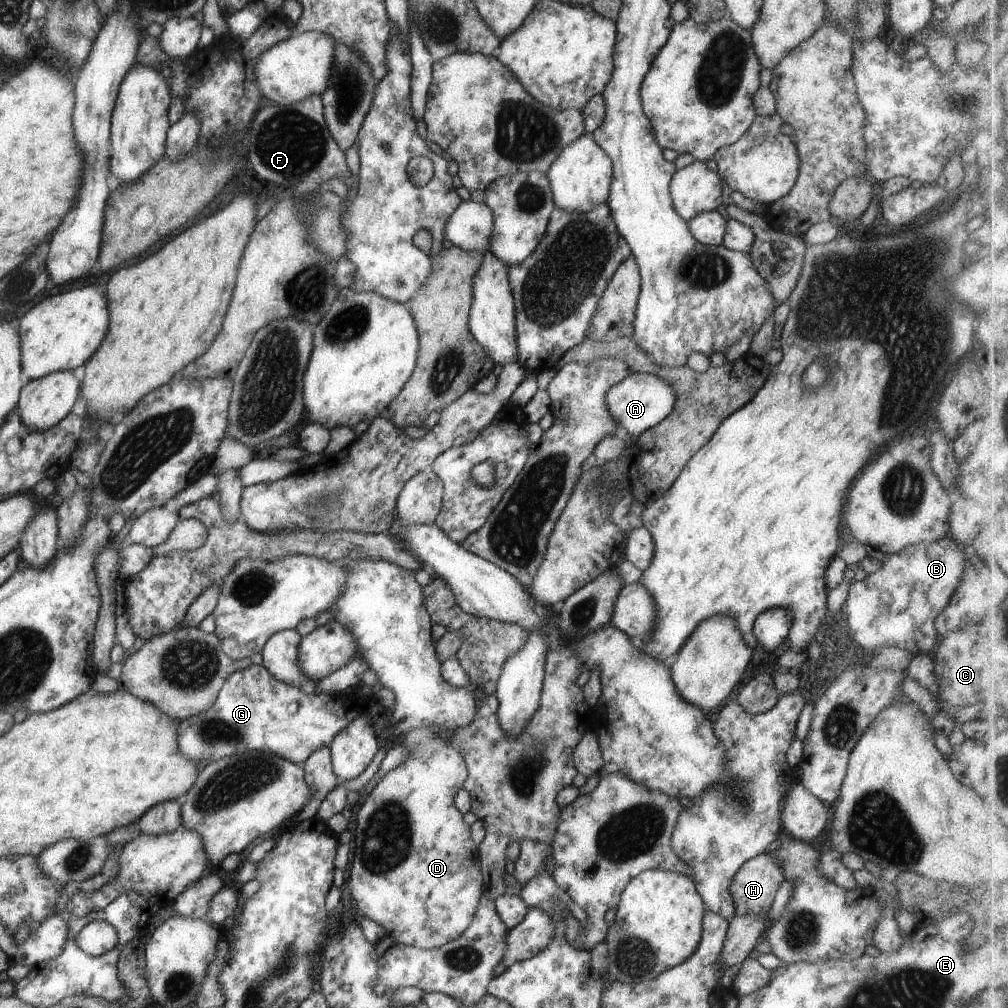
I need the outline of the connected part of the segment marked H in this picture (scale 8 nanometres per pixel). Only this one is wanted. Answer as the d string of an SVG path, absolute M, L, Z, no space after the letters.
M769 851L747 860L734 875L729 888L735 914L767 916L784 880L778 860Z

